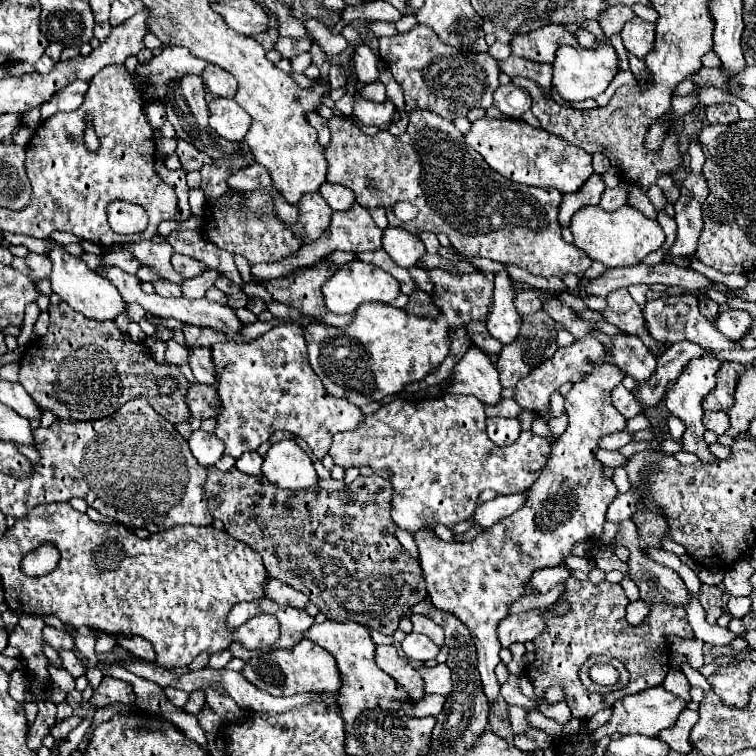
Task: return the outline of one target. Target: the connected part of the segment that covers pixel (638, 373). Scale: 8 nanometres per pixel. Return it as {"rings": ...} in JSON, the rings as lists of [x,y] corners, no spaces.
{"rings":[[[623,333],[623,335],[611,337],[611,343],[613,343],[613,349],[609,357],[623,373],[635,377],[639,383],[647,381],[653,375],[657,361],[639,337]]]}

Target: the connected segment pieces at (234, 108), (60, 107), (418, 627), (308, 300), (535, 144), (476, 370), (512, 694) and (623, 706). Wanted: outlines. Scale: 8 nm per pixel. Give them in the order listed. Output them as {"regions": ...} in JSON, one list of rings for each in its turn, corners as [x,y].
{"regions":[[[[213,99],[207,103],[209,125],[227,141],[243,141],[251,117],[233,99]]],[[[73,81],[65,89],[57,91],[49,101],[45,101],[41,105],[41,119],[47,121],[57,111],[75,111],[75,109],[79,109],[79,105],[81,105],[81,101],[87,93],[87,87],[89,87],[89,83],[85,83],[85,81]]],[[[409,615],[409,619],[411,619],[411,623],[413,623],[413,631],[415,633],[423,633],[423,635],[427,635],[429,639],[433,639],[439,647],[443,647],[443,629],[435,623],[435,621],[431,621],[429,617],[425,617],[425,615]]],[[[319,261],[315,267],[301,271],[293,279],[273,279],[261,283],[267,287],[275,301],[289,305],[303,315],[321,317],[327,311],[321,295],[321,285],[327,281],[327,277],[331,277],[333,269],[333,263]]],[[[481,117],[465,133],[465,143],[473,147],[499,175],[523,185],[555,187],[561,193],[575,193],[593,175],[589,153],[545,129],[535,129],[521,119]]],[[[471,347],[467,355],[457,363],[451,377],[451,387],[447,393],[473,395],[483,405],[497,405],[501,399],[499,375],[493,363],[481,353],[481,349]]],[[[509,673],[507,681],[501,685],[501,695],[505,699],[507,705],[519,705],[519,707],[525,707],[525,709],[539,709],[539,703],[531,697],[525,697],[519,689],[519,679],[517,675]]],[[[657,685],[653,689],[645,689],[641,693],[635,693],[635,695],[627,695],[623,699],[619,699],[615,705],[613,705],[613,715],[611,719],[601,725],[599,729],[595,729],[591,733],[591,741],[593,745],[597,745],[597,741],[605,735],[611,735],[615,731],[623,733],[623,735],[631,735],[631,733],[639,733],[639,735],[647,735],[647,737],[659,737],[659,733],[671,725],[675,725],[677,717],[681,715],[681,711],[687,707],[685,701],[681,701],[681,697],[669,693],[663,685]]]]}

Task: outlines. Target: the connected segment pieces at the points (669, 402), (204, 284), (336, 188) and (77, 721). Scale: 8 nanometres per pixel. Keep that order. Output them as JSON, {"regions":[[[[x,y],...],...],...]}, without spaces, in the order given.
{"regions":[[[[705,351],[701,357],[695,357],[693,361],[689,361],[689,365],[685,365],[683,373],[679,375],[679,379],[675,381],[675,385],[667,391],[667,399],[665,399],[665,405],[667,409],[671,411],[671,415],[679,417],[685,425],[687,425],[687,431],[683,435],[683,451],[689,451],[689,453],[695,453],[703,463],[709,463],[713,461],[715,457],[711,455],[707,443],[703,441],[703,433],[705,433],[705,427],[701,423],[701,417],[703,417],[703,407],[701,407],[701,401],[707,397],[707,393],[711,393],[715,389],[715,373],[717,369],[721,367],[721,359],[713,353],[713,351]]],[[[207,269],[205,273],[197,275],[195,279],[189,279],[181,285],[183,289],[183,295],[189,297],[189,299],[201,299],[205,295],[205,291],[215,283],[215,279],[219,277],[221,273],[217,273],[215,269]]],[[[325,183],[319,191],[323,195],[323,199],[329,203],[329,207],[333,211],[345,211],[351,209],[351,205],[355,203],[355,193],[345,187],[345,185],[335,185],[335,183]]],[[[73,714],[69,717],[66,717],[62,721],[58,721],[55,723],[55,727],[51,729],[51,735],[55,737],[55,739],[67,739],[67,735],[77,727],[77,725],[81,725],[83,718],[78,716],[77,714]]]]}

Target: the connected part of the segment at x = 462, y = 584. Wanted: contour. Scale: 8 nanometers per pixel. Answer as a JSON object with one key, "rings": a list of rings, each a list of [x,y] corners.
{"rings":[[[603,361],[585,381],[571,387],[565,397],[569,427],[553,443],[553,455],[547,467],[527,491],[527,503],[517,513],[505,517],[467,543],[445,543],[429,527],[413,535],[419,547],[431,603],[469,627],[477,647],[477,669],[489,701],[495,701],[499,695],[499,683],[493,671],[501,661],[497,625],[509,615],[509,605],[523,595],[523,585],[527,585],[531,573],[561,565],[577,541],[599,543],[605,513],[617,495],[617,487],[603,477],[603,465],[593,453],[599,449],[597,441],[601,435],[625,429],[625,417],[611,405],[611,391],[623,377],[625,375],[615,365]]]}

